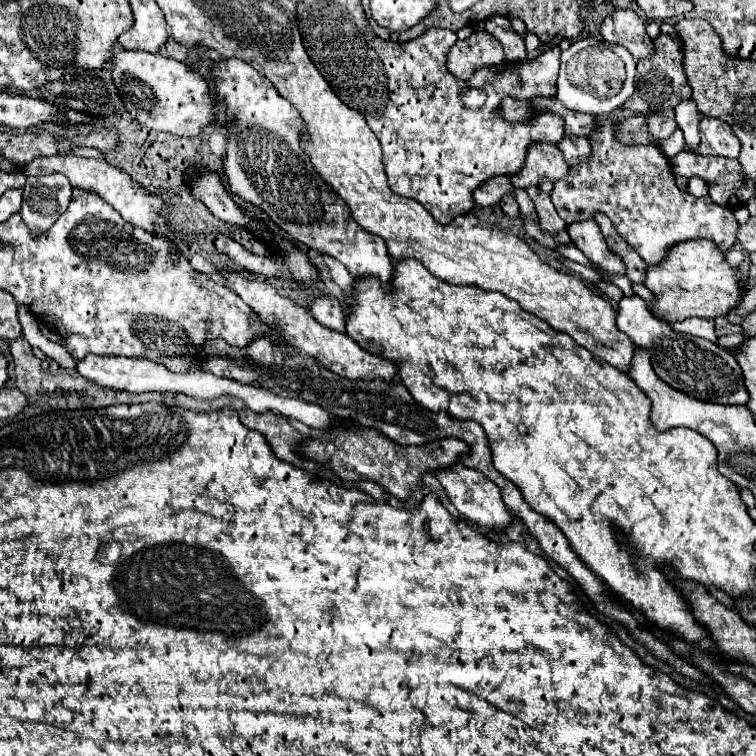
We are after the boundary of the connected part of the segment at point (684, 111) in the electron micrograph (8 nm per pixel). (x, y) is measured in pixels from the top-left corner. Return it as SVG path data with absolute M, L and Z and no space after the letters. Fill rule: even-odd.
M686 99L674 107L674 113L676 113L678 127L684 131L688 149L696 153L696 147L700 143L700 133L698 133L700 119L698 119L698 111L696 111L696 103L692 99Z

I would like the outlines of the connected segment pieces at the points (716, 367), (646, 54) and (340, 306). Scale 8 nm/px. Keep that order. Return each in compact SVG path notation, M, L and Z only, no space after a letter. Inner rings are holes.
M638 295L622 297L618 303L618 329L622 329L636 347L648 349L652 367L656 375L670 387L696 397L700 401L720 403L720 405L748 405L748 391L744 387L742 369L734 355L720 349L716 343L692 335L674 333L670 325L658 319L644 299Z
M616 9L610 17L604 19L600 33L604 41L626 47L638 61L650 59L654 55L654 41L646 33L646 21L632 9Z
M318 297L310 303L310 313L328 329L344 333L346 329L346 305L334 297Z

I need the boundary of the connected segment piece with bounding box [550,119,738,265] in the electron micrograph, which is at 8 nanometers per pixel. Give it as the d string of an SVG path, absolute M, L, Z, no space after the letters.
M598 121L598 131L590 139L592 143L592 157L588 163L580 163L576 167L570 167L570 173L554 183L552 189L552 203L558 211L558 215L570 225L574 221L592 219L596 211L604 211L616 231L638 251L638 255L648 265L658 265L662 259L666 259L670 247L690 241L690 239L710 239L714 241L722 251L728 251L738 237L738 221L728 207L716 205L710 195L706 197L692 197L690 193L684 193L676 187L672 179L672 169L666 159L666 155L654 147L654 145L622 145L614 139L614 121Z

